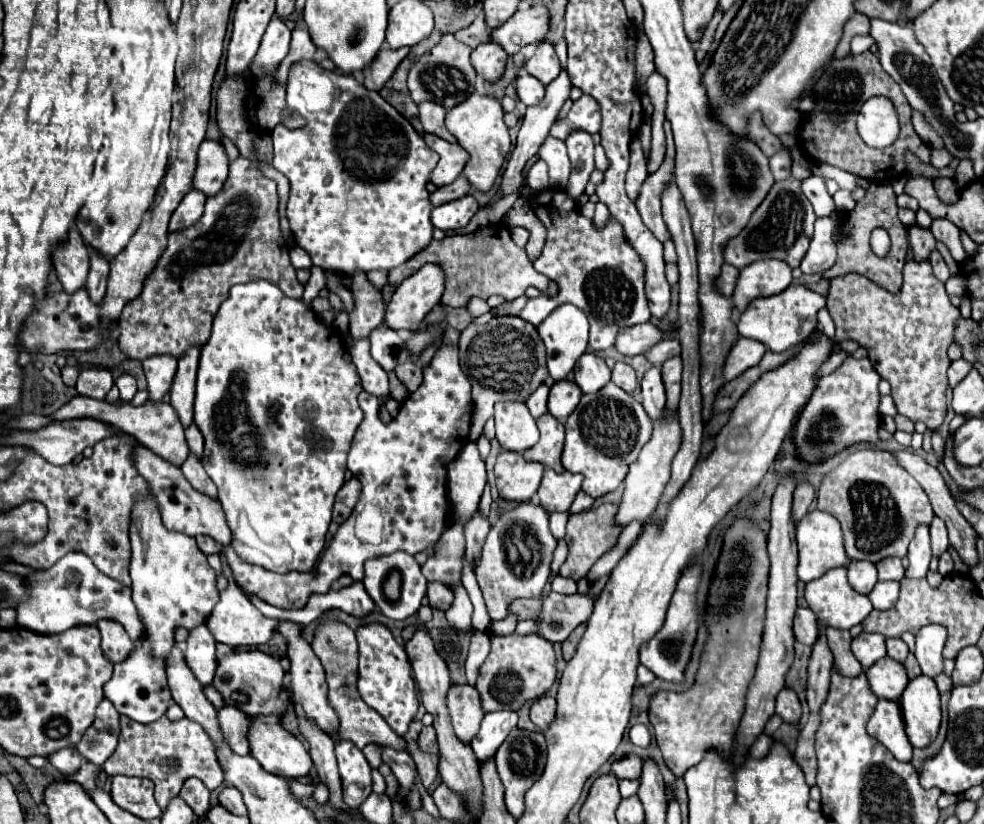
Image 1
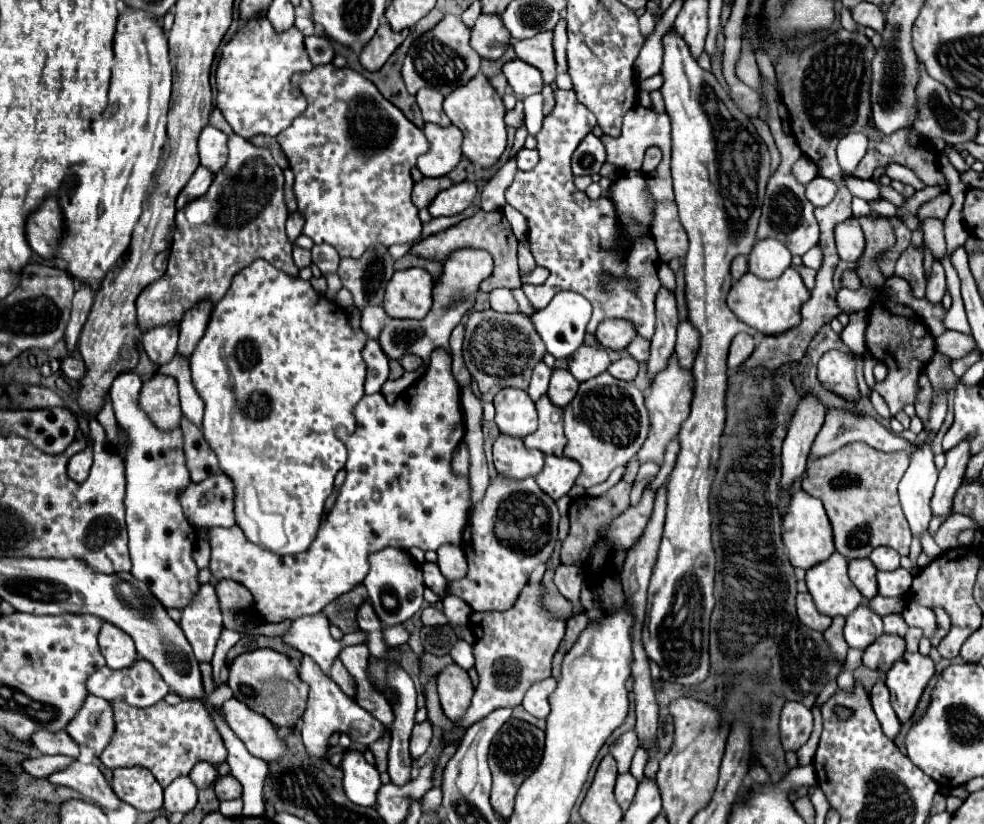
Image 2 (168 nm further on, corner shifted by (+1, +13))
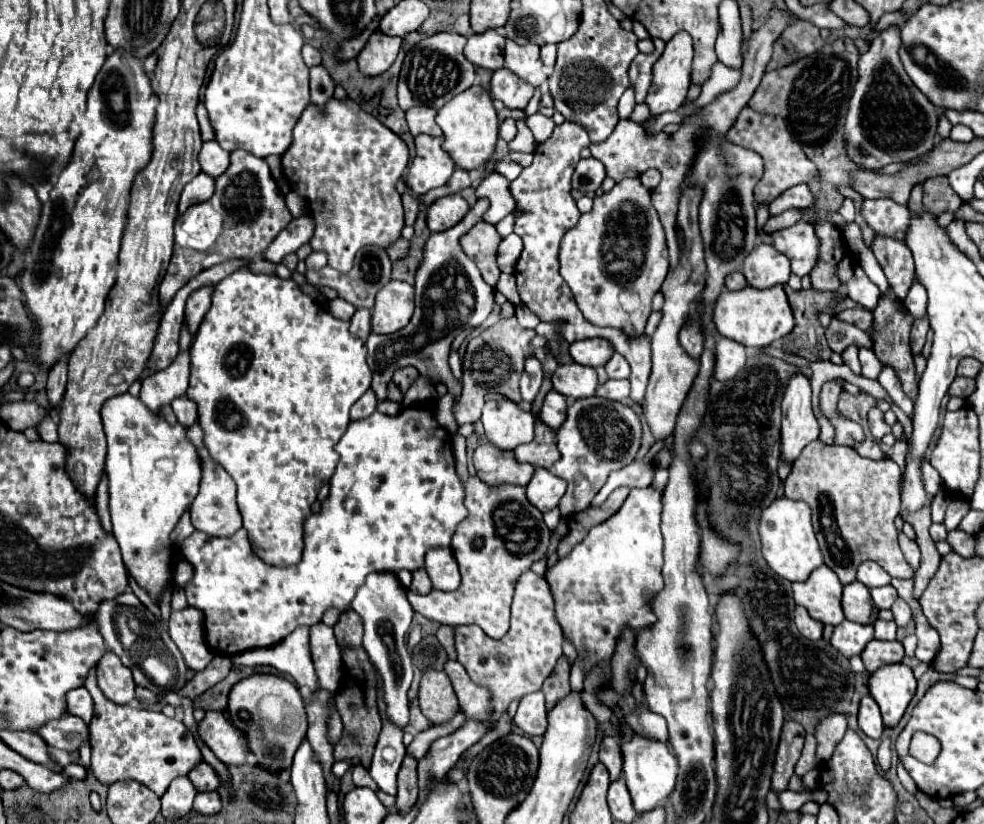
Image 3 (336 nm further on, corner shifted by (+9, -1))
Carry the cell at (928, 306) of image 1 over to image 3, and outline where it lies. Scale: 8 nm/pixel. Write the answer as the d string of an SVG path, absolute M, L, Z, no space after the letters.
M873 408L869 412L869 430L875 436L875 440L881 440L885 434L891 432L891 428L883 422L883 412L879 408Z

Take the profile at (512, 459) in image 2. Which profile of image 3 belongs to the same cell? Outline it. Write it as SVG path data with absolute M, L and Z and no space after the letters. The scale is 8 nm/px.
M493 444L477 446L473 454L473 464L475 464L477 476L489 486L497 486L497 484L527 486L527 482L535 472L533 466L517 462L513 452L499 450Z

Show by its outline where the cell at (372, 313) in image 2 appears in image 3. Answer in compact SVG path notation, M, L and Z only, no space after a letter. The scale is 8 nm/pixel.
M357 308L353 318L351 318L351 328L349 328L355 336L359 338L367 338L367 334L371 332L371 312L365 308Z

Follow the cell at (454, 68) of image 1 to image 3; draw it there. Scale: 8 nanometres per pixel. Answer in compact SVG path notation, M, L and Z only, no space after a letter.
M439 32L439 34L433 34L429 38L423 38L419 44L415 44L407 52L407 56L403 60L401 76L399 76L399 106L401 106L401 110L409 110L413 106L433 106L435 110L439 110L451 98L455 98L463 90L473 86L473 82L475 82L475 66L463 54L465 42L467 42L467 38L457 34L457 32Z

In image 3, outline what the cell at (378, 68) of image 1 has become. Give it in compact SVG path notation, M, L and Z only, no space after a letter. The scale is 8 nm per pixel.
M379 30L373 32L369 42L361 50L361 54L357 56L359 70L365 76L379 76L379 74L383 74L395 62L399 48L401 48L401 38L385 36Z

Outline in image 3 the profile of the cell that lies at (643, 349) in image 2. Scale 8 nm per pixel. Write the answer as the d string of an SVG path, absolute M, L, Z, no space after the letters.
M613 354L605 364L605 372L609 378L629 378L629 364L625 358L621 358L621 354Z

